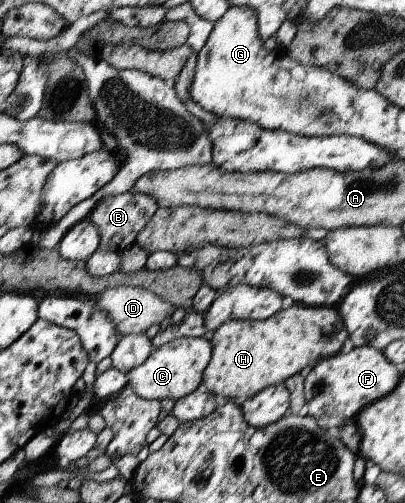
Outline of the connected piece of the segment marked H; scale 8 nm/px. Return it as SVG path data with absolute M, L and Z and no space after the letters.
M294 303L261 321L231 319L210 339L213 357L203 371L202 382L211 393L229 397L231 401L253 397L267 387L283 385L306 366L337 355L348 338L349 331L336 307Z

